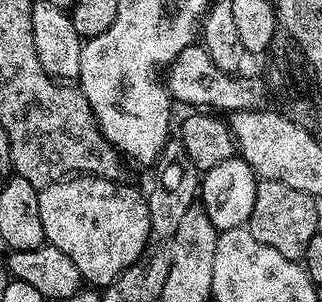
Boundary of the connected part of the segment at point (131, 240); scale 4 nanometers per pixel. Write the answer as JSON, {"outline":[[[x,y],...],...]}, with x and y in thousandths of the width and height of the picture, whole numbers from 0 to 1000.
{"outline":[[[245,550],[220,556],[199,583],[180,583],[161,603],[149,603],[143,623],[127,626],[130,656],[130,719],[137,722],[137,748],[143,752],[143,778],[152,805],[211,841],[211,854],[224,854],[261,894],[261,907],[283,934],[283,944],[339,947],[354,940],[373,921],[385,921],[385,907],[404,907],[410,894],[435,894],[435,881],[447,881],[447,868],[460,854],[460,841],[478,811],[478,682],[457,652],[422,642],[422,629],[398,629],[385,616],[373,616],[354,596],[332,589],[329,576],[304,570],[295,556],[276,550]]]}

